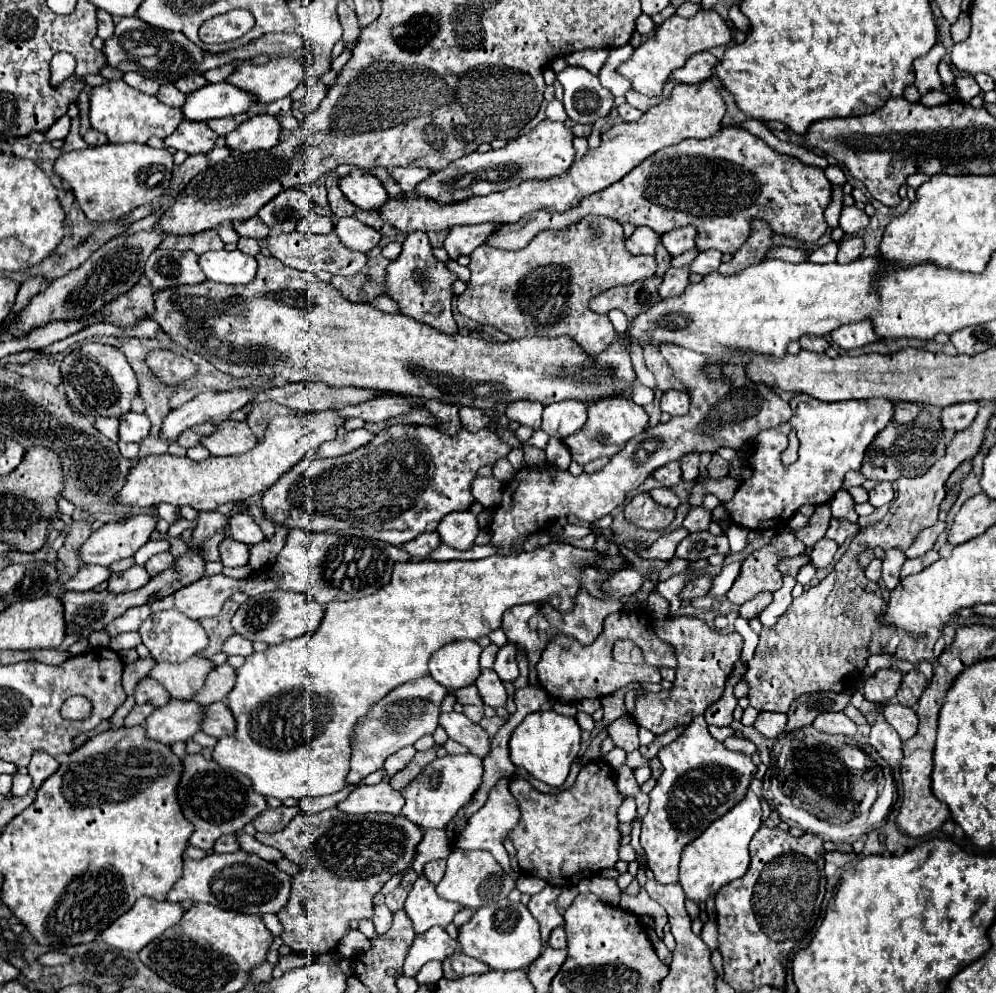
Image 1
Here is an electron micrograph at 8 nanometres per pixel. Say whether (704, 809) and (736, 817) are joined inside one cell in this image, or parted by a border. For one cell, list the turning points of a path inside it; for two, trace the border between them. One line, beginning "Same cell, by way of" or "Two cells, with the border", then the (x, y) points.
Two cells, with the border (699, 836), (715, 820), (724, 816), (731, 808), (735, 807), (735, 804), (743, 800), (747, 792)

